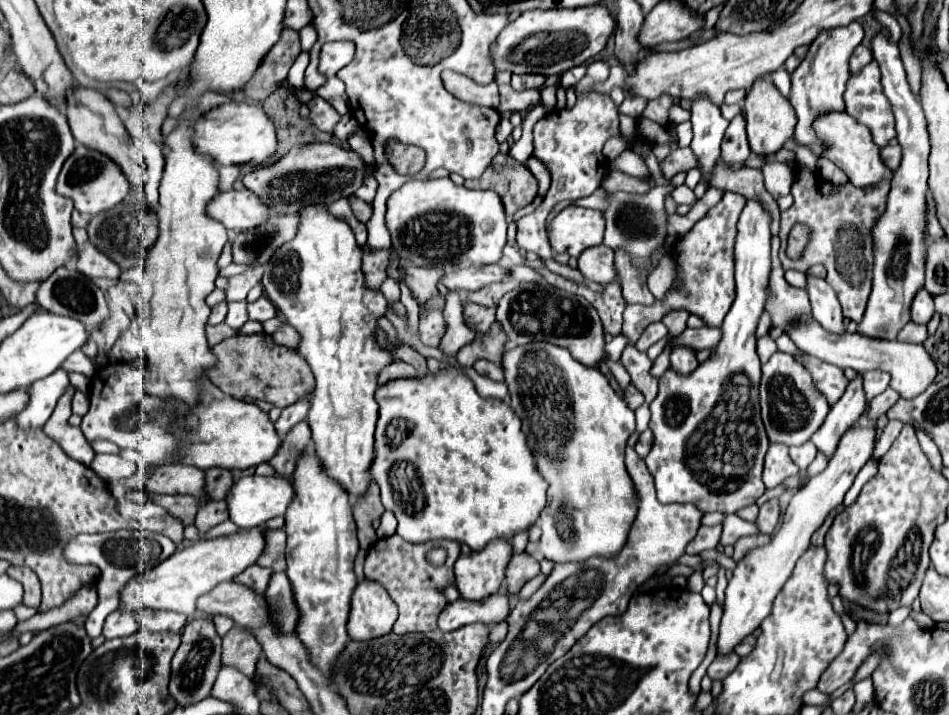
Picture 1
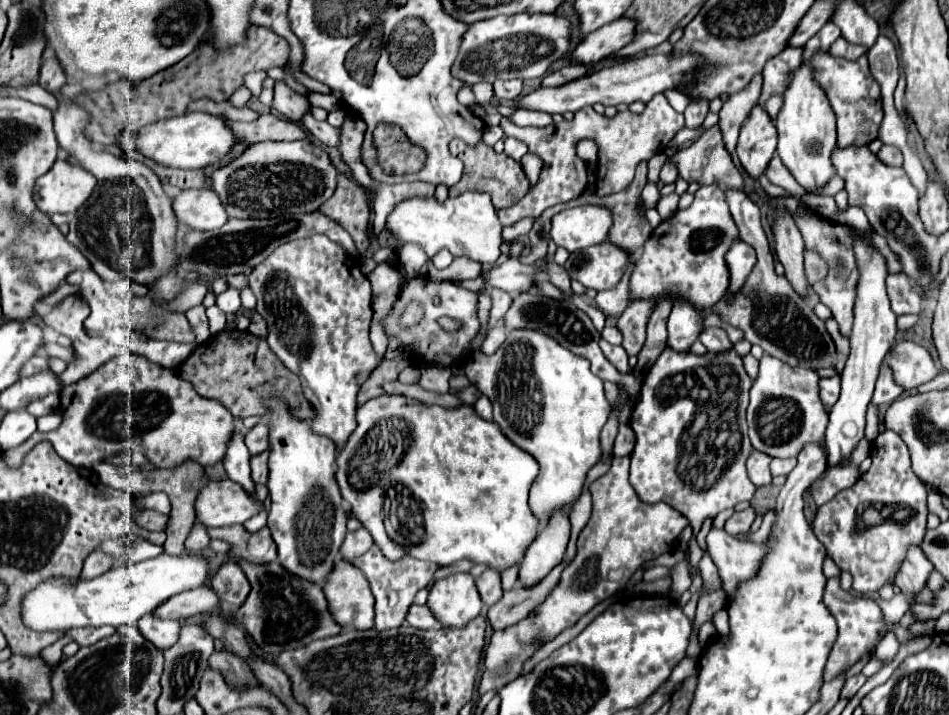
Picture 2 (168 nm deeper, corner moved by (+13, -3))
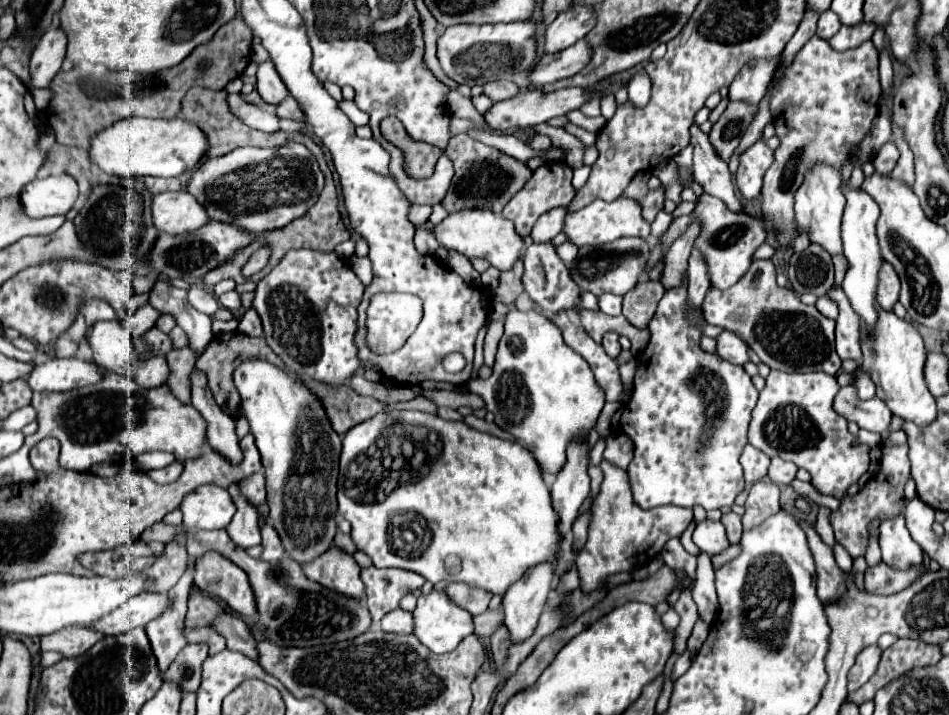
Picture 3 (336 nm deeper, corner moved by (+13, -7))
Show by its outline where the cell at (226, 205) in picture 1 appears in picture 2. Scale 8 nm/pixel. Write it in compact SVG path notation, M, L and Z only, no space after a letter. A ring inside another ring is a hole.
M213 189L181 191L173 199L173 211L183 225L199 231L219 229L229 219L229 215L225 213L225 207L221 205Z

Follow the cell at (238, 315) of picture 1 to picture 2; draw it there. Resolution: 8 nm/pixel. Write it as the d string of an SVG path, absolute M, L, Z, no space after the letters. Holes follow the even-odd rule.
M227 289L225 293L217 295L217 307L225 313L225 315L233 315L241 309L241 299L239 299L239 291L237 289Z

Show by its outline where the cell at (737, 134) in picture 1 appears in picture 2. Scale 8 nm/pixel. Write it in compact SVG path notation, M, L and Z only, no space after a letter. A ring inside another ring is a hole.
M761 75L753 77L753 81L747 85L747 89L731 95L723 103L723 109L719 111L719 129L723 135L725 149L731 155L735 155L735 143L739 137L739 129L745 123L751 107L757 103L757 99L761 95L761 85L763 85L763 77Z

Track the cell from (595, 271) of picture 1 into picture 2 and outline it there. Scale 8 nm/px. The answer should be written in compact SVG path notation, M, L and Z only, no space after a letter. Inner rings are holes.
M611 243L593 245L581 251L573 251L563 265L571 279L577 279L589 289L603 291L617 285L627 263L627 253Z

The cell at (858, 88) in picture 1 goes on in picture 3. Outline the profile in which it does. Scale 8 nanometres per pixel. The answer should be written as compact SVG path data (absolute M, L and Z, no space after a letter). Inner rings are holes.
M813 35L801 47L793 65L785 69L777 93L773 93L773 125L775 135L781 139L775 149L775 161L765 173L761 191L761 211L773 223L779 247L785 249L797 237L793 195L801 181L811 173L813 165L841 165L853 145L857 145L869 131L871 121L879 111L879 71L877 49L871 41L857 49L835 51L829 41Z

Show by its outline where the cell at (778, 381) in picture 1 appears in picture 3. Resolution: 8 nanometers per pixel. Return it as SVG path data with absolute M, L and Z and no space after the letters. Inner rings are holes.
M771 371L767 377L765 389L759 393L759 401L753 409L753 417L749 423L749 443L761 449L769 457L781 457L785 461L795 463L801 469L811 473L811 485L823 493L833 495L837 499L847 497L847 489L859 481L859 477L869 469L869 445L855 445L857 437L849 433L847 419L835 413L833 397L839 391L839 383L835 377L825 375L821 371L813 373L781 373Z

